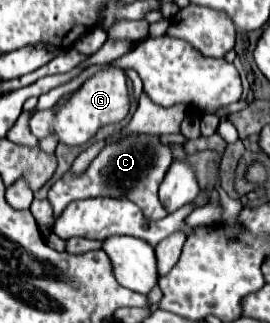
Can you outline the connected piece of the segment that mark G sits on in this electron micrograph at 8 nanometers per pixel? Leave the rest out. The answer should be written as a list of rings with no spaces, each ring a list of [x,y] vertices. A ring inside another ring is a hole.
[[[107,65],[93,73],[65,103],[57,103],[51,109],[35,111],[29,119],[29,129],[37,139],[45,139],[49,135],[55,135],[59,143],[67,147],[85,145],[91,141],[103,125],[119,123],[129,113],[129,89],[127,89],[127,73],[119,67]]]

